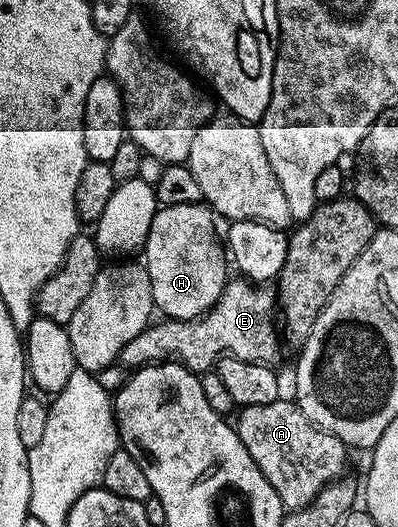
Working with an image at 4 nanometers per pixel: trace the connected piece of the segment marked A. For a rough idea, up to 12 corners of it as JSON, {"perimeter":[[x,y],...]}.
{"perimeter":[[298,402],[242,407],[241,444],[288,511],[344,477],[349,447]]}

